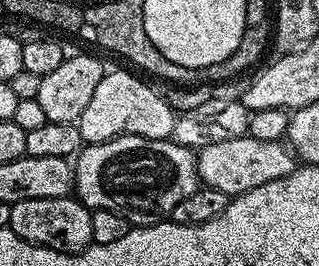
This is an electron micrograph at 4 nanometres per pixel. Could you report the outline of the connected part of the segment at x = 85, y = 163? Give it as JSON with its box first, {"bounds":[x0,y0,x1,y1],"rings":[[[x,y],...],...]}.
{"bounds":[73,135,200,227],"rings":[[[118,135],[116,139],[110,139],[104,143],[89,143],[80,150],[78,155],[74,156],[75,185],[73,191],[79,202],[84,203],[86,207],[90,207],[92,211],[109,209],[113,213],[121,213],[121,217],[125,217],[131,222],[132,227],[148,227],[154,223],[164,222],[170,216],[173,205],[178,205],[185,197],[189,197],[189,193],[193,193],[200,187],[199,170],[197,169],[195,157],[196,152],[192,148],[172,143],[170,139],[146,139],[145,137],[137,137],[136,135]]]}

